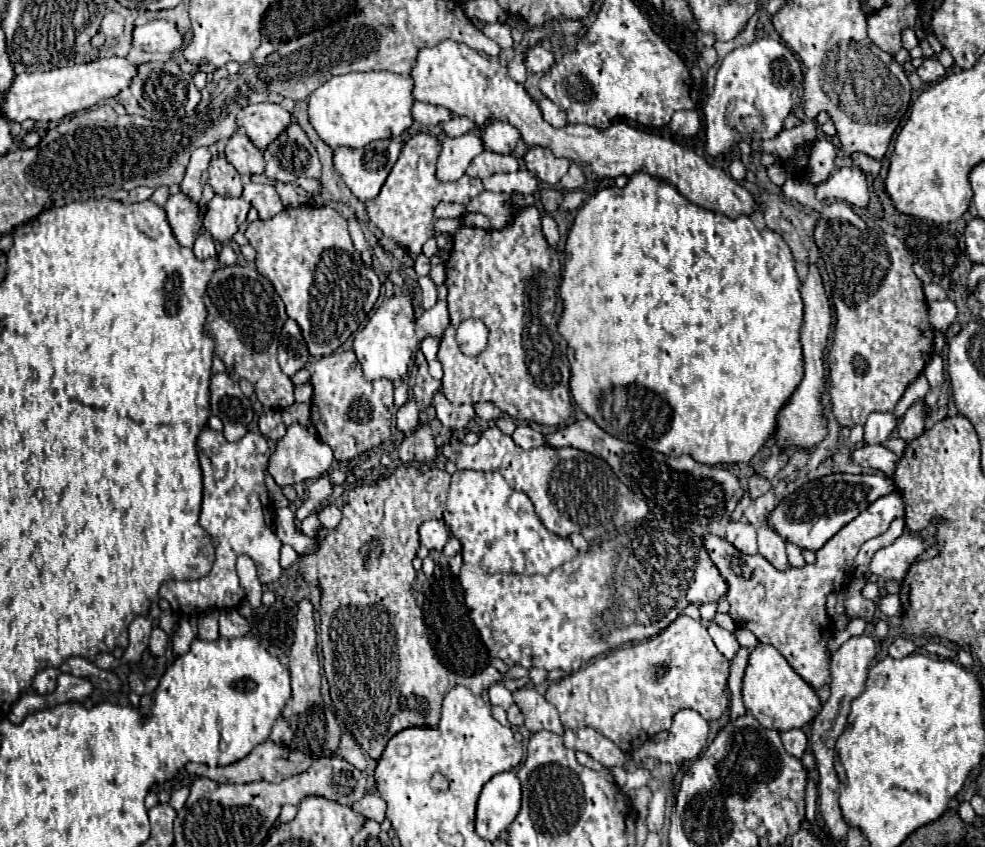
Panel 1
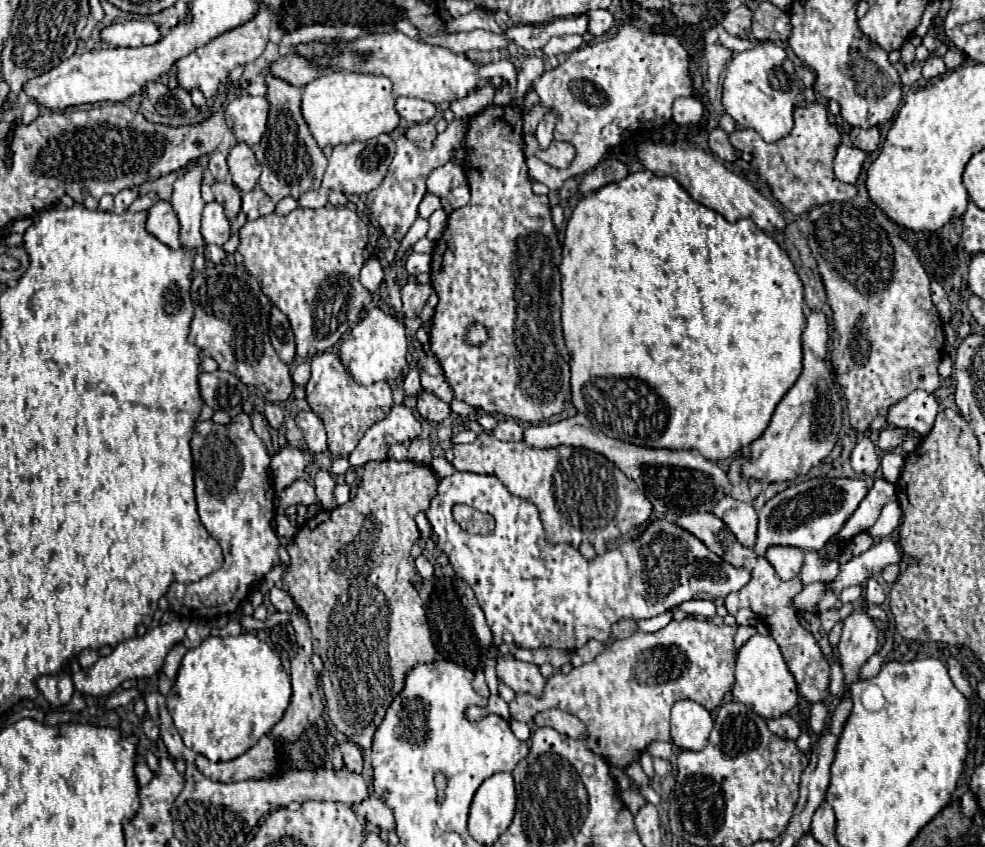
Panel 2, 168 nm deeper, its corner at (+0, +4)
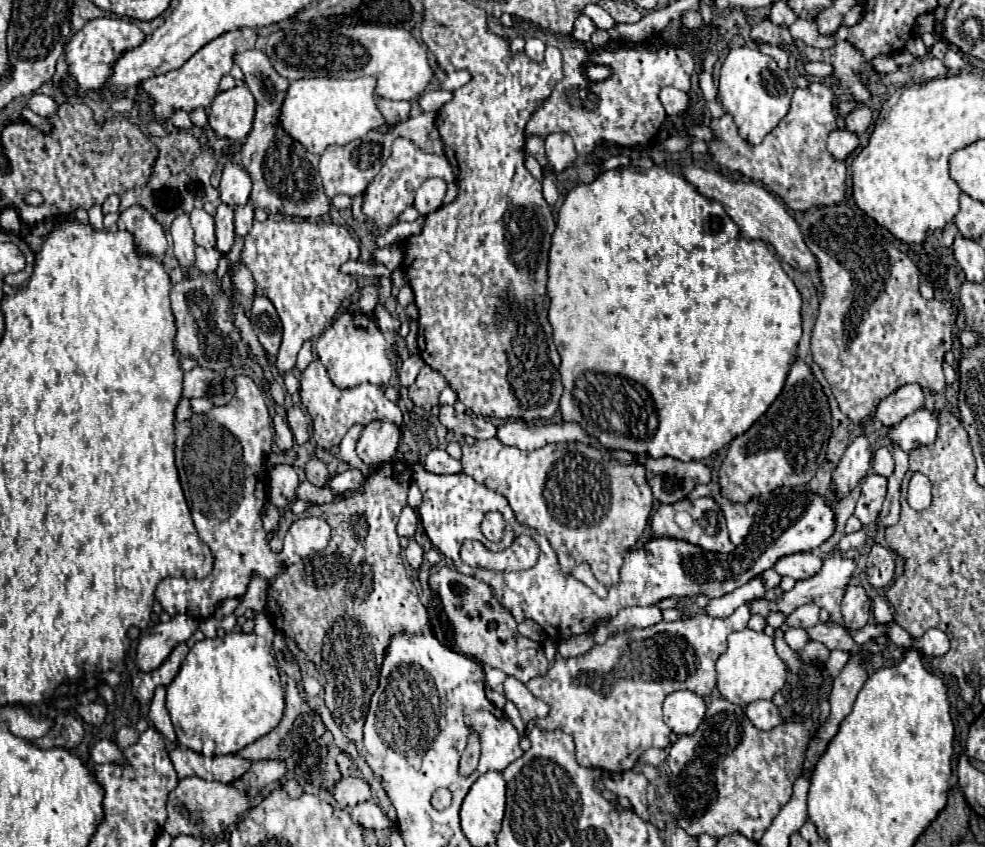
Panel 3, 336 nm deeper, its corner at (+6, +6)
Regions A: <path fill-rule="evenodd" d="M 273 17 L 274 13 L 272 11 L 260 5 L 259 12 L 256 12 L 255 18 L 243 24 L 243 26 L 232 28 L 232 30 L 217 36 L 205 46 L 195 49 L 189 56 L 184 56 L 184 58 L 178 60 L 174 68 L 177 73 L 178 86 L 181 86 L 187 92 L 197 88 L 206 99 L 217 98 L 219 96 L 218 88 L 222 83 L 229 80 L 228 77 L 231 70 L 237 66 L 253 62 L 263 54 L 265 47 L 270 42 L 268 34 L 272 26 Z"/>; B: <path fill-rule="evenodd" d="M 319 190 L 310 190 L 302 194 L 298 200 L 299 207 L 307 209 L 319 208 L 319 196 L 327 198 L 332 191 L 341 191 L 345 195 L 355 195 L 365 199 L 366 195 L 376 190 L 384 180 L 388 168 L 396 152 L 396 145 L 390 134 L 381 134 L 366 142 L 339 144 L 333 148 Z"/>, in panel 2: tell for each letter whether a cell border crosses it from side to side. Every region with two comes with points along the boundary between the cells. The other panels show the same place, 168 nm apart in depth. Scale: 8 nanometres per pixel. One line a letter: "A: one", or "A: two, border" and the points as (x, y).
A: one
B: one

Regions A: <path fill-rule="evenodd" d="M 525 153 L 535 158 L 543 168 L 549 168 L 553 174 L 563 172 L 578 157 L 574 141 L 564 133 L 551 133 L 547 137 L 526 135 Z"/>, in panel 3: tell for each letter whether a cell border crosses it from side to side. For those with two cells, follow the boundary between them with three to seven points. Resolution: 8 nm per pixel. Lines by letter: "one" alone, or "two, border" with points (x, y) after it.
A: two, border (545, 137), (543, 146), (548, 167)

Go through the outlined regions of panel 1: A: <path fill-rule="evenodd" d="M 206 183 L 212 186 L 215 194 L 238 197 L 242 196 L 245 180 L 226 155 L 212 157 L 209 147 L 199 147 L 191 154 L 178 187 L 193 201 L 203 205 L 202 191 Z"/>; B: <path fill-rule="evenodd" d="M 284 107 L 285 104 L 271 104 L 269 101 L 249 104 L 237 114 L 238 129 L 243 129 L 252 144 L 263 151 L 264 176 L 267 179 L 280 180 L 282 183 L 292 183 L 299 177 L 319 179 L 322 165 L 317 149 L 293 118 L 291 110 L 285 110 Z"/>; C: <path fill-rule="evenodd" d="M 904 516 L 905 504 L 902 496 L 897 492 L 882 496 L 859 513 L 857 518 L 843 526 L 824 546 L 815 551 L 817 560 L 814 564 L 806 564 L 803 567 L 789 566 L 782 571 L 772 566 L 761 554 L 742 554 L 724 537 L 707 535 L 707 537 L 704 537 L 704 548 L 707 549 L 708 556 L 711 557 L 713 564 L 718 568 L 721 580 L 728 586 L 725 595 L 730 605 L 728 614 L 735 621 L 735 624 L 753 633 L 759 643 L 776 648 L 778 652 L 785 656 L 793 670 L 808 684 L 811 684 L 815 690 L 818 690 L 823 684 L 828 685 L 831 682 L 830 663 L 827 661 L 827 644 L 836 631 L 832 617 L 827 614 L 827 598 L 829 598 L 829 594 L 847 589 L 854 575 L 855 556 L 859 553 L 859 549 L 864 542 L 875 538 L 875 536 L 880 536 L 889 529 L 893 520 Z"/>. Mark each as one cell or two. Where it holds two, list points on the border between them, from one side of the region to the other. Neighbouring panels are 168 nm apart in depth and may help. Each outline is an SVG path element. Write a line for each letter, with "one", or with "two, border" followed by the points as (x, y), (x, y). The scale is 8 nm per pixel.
A: two, border (211, 156), (207, 164), (208, 182)
B: two, border (293, 118), (286, 129), (264, 151)
C: one

